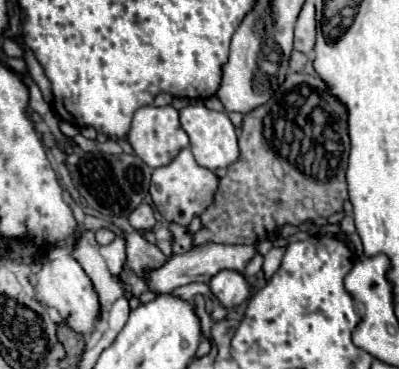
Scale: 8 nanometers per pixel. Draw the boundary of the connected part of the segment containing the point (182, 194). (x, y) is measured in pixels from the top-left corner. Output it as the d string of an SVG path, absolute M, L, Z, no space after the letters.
M182 149L170 165L154 169L150 195L152 195L152 203L156 211L168 223L178 223L182 227L188 227L194 217L202 215L214 203L216 189L218 189L218 177L210 169L200 167L194 161L194 155L190 149Z

